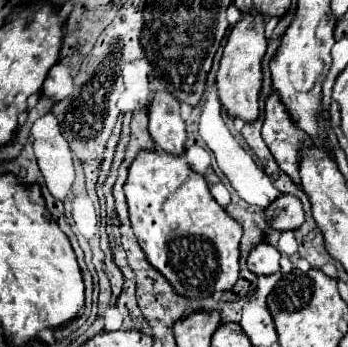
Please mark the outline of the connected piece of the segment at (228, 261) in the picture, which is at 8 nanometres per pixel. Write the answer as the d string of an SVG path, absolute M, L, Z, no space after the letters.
M160 148L140 150L128 168L124 192L132 230L148 262L172 282L178 294L208 298L236 284L242 226L214 200L206 178L190 168L184 154L168 154Z

